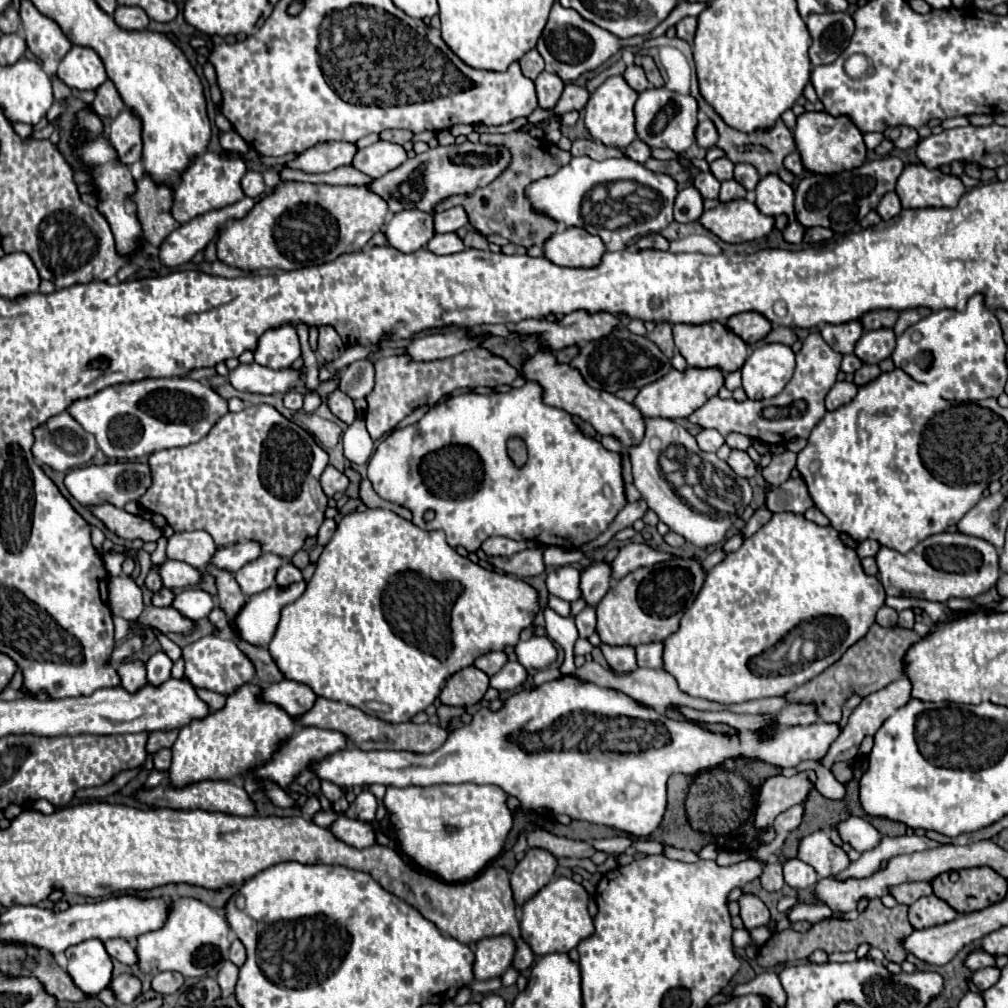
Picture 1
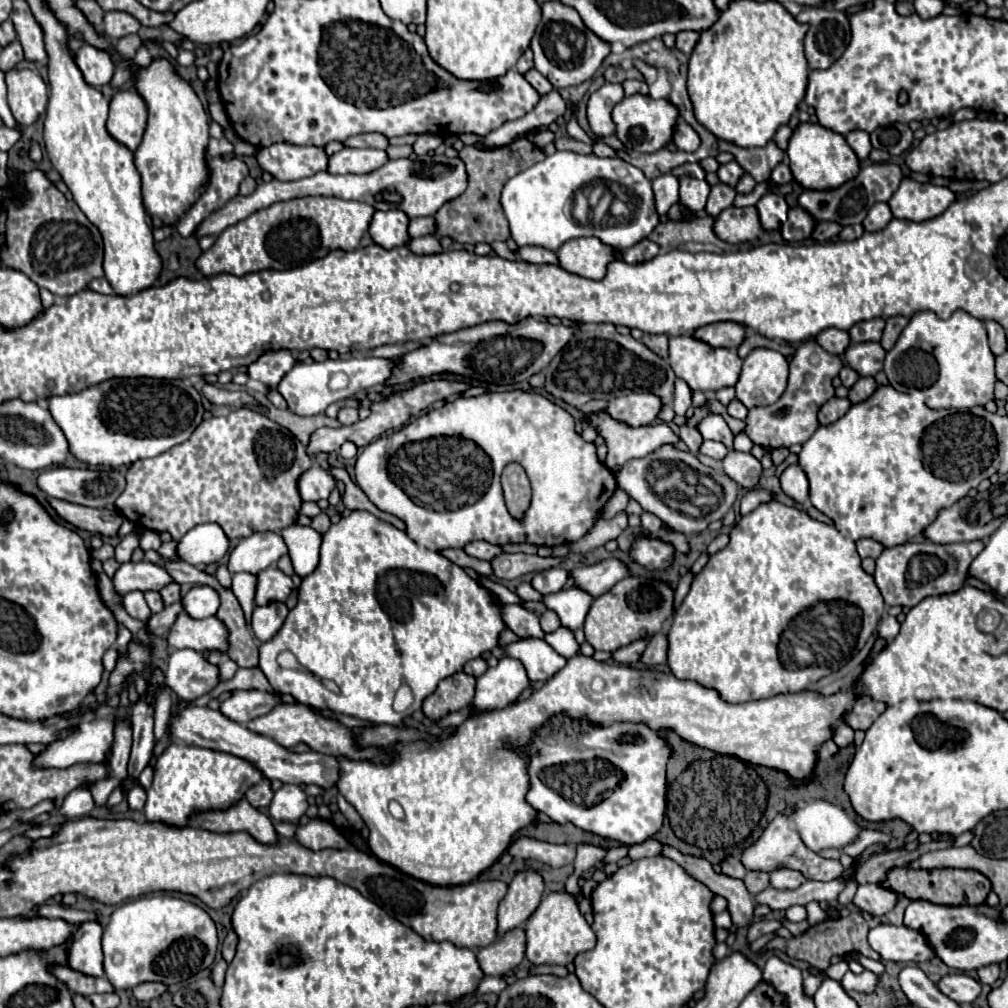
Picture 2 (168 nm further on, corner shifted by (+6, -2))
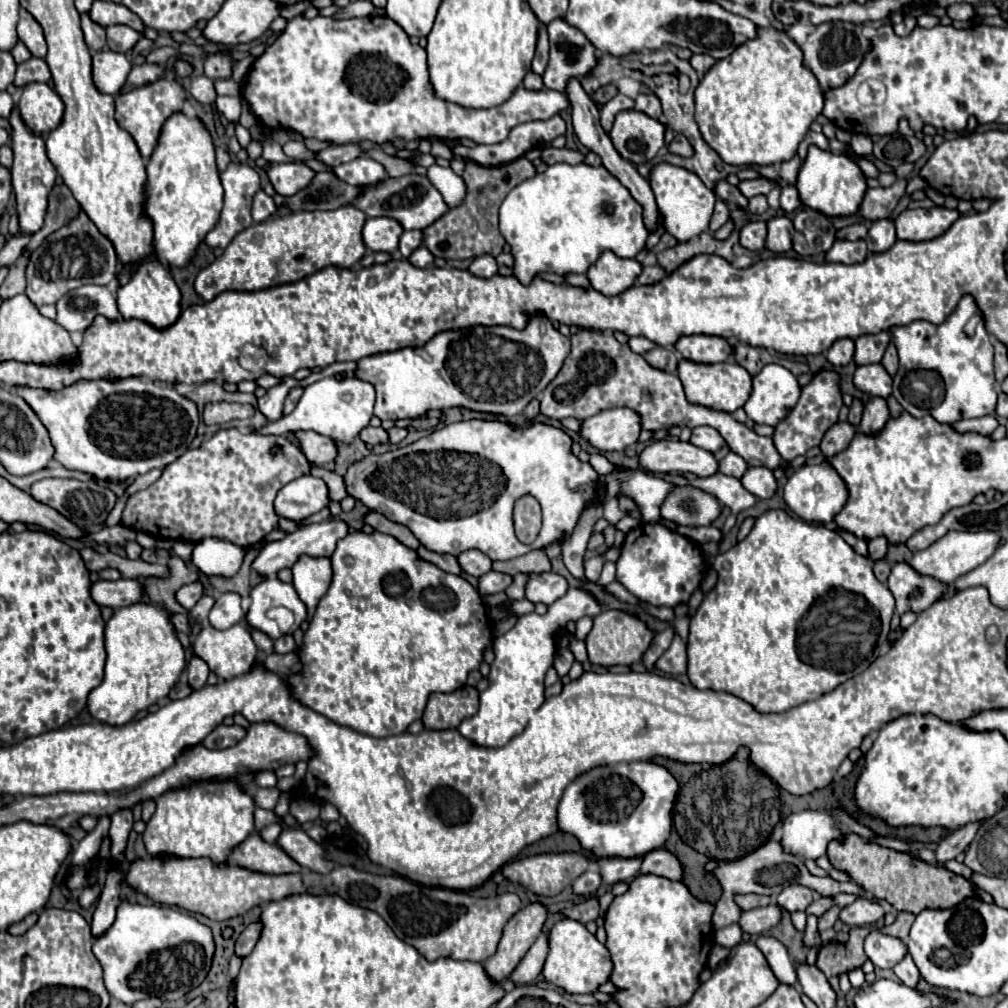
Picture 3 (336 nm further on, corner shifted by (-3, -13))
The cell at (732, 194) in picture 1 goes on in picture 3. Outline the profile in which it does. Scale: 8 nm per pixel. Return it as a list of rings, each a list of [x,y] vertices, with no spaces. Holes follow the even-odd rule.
[[[717,200],[715,212],[713,212],[713,218],[711,218],[711,224],[709,224],[709,230],[711,230],[711,232],[719,230],[719,228],[729,220],[729,216],[731,216],[731,212],[729,212],[727,204],[725,204],[723,200]]]

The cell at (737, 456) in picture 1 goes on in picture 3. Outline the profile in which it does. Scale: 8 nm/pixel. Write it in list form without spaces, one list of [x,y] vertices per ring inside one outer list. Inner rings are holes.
[[[757,466],[747,468],[745,476],[741,478],[741,484],[757,498],[771,498],[777,490],[775,476],[769,468],[757,468]]]

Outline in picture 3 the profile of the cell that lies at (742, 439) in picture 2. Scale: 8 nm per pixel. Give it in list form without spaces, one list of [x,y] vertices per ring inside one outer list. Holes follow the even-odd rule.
[[[579,330],[575,336],[571,336],[571,354],[565,358],[563,368],[559,370],[559,374],[555,376],[555,380],[549,382],[549,386],[543,390],[543,398],[541,398],[541,412],[549,418],[557,418],[563,420],[567,416],[573,418],[589,418],[595,416],[601,410],[607,408],[619,408],[619,406],[627,406],[633,408],[641,414],[643,418],[643,428],[645,430],[663,430],[663,428],[671,428],[671,426],[679,426],[679,428],[697,428],[697,426],[711,426],[717,432],[721,432],[721,436],[725,438],[727,446],[731,452],[739,454],[749,466],[765,466],[769,470],[781,466],[781,456],[773,446],[771,438],[759,436],[753,430],[749,430],[745,424],[737,422],[731,418],[731,414],[727,412],[713,412],[713,408],[701,408],[701,404],[689,404],[681,386],[679,376],[669,374],[669,372],[661,372],[657,368],[653,368],[641,354],[635,354],[627,344],[619,344],[613,336],[613,332],[597,332],[597,330]]]

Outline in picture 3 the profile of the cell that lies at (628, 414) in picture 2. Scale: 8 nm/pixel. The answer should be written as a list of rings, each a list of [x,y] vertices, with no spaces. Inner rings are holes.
[[[613,408],[591,416],[581,426],[581,436],[599,450],[623,450],[639,440],[641,416],[631,408]]]

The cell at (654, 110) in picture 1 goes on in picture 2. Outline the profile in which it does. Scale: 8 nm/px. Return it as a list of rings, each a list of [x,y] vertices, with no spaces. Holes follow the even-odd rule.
[[[632,95],[624,97],[612,111],[612,121],[616,125],[616,137],[628,151],[654,153],[662,149],[672,139],[672,129],[676,125],[676,109],[668,105],[666,99],[654,101],[650,95]]]

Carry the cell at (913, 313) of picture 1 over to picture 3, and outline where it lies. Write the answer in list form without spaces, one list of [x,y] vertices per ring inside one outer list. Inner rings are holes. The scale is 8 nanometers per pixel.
[[[893,342],[887,346],[887,350],[885,350],[885,356],[883,356],[881,364],[885,366],[885,370],[887,370],[891,376],[895,376],[897,368],[899,368],[899,360],[897,360],[897,348],[895,348],[895,344],[893,344]]]

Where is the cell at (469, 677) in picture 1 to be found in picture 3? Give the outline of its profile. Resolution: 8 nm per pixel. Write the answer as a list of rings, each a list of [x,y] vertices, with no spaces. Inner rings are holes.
[[[463,686],[449,694],[431,694],[423,724],[429,730],[457,728],[465,718],[473,716],[479,708],[479,692],[473,686]]]

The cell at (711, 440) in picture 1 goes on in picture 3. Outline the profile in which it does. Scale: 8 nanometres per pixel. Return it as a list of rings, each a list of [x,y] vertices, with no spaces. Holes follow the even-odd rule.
[[[729,452],[725,458],[719,460],[719,472],[721,474],[727,474],[727,476],[735,476],[735,478],[741,478],[747,470],[747,462],[737,456],[735,452]]]

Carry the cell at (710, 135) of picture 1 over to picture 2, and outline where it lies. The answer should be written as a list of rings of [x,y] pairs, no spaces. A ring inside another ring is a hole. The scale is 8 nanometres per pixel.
[[[680,119],[676,121],[672,141],[680,151],[690,151],[692,153],[700,147],[700,137],[696,137],[696,131],[686,121],[680,121]]]

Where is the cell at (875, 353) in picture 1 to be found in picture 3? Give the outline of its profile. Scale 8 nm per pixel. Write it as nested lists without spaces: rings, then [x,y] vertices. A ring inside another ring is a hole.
[[[867,364],[867,366],[859,366],[855,370],[855,378],[853,378],[855,386],[869,394],[869,396],[881,396],[887,398],[891,394],[891,376],[889,372],[885,372],[883,364]]]

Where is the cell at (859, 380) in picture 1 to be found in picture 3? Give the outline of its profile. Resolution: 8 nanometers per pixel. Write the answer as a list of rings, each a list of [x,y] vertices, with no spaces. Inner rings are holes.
[[[871,398],[867,404],[865,404],[865,410],[863,410],[863,420],[859,424],[859,430],[863,434],[877,434],[885,422],[889,418],[889,408],[887,408],[887,402],[885,398]]]

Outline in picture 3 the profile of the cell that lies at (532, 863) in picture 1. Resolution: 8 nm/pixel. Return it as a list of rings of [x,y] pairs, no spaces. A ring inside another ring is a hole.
[[[533,902],[521,908],[503,930],[503,938],[499,942],[497,952],[485,960],[485,970],[495,982],[503,982],[511,970],[525,956],[533,940],[541,934],[543,922],[547,918],[547,908],[541,902]]]

